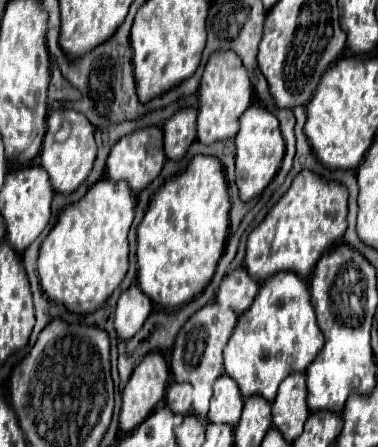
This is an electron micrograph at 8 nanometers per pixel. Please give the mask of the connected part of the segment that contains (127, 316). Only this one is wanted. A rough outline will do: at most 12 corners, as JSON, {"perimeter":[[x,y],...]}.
{"perimeter":[[137,284],[119,296],[115,330],[127,340],[151,314]]}

